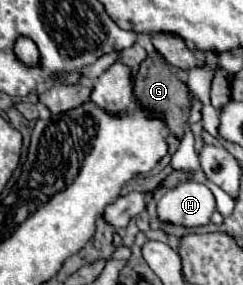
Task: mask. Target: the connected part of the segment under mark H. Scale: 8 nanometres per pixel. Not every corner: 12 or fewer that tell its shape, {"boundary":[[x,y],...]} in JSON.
{"boundary":[[200,182],[168,190],[158,220],[186,228],[206,226],[216,202]]}

